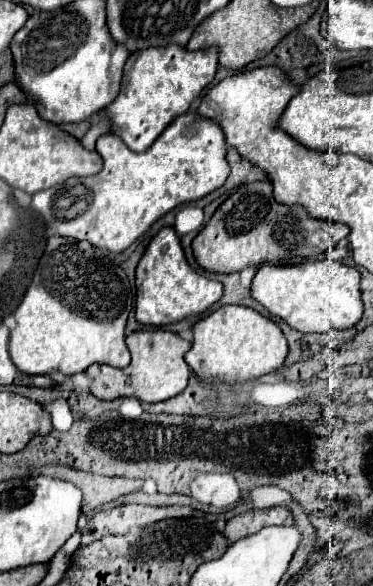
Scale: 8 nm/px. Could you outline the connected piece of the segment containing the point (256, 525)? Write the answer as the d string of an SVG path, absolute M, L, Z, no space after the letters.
M274 506L274 508L264 508L264 510L248 510L244 514L234 516L232 520L228 520L224 534L230 542L236 542L238 538L256 534L264 526L286 524L290 520L290 516L292 516L292 512L286 506Z

